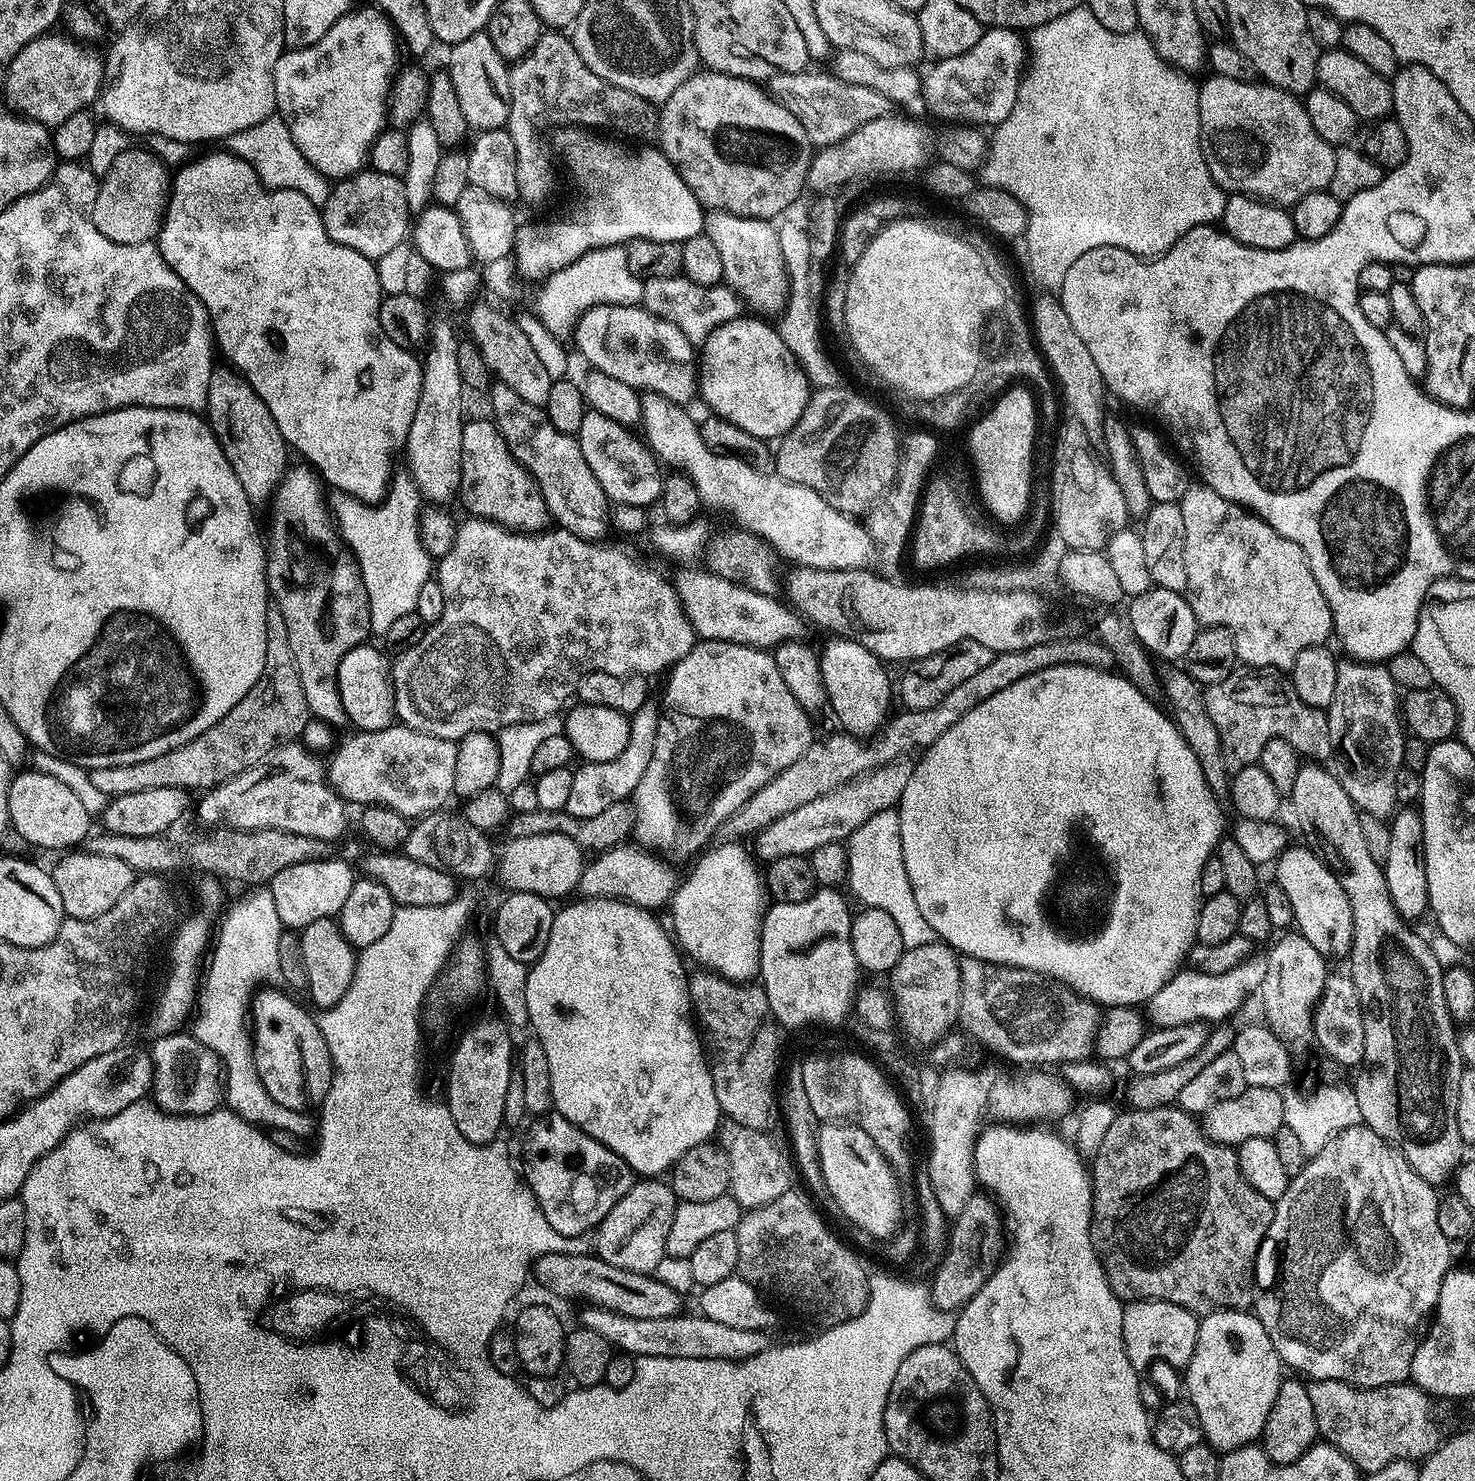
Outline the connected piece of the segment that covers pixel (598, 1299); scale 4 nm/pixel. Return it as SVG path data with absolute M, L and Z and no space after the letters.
M577 1250L542 1254L531 1265L530 1272L548 1292L568 1300L588 1300L589 1305L605 1308L630 1318L670 1318L681 1311L680 1296L669 1281L652 1274L634 1274L618 1270L595 1254L583 1256Z

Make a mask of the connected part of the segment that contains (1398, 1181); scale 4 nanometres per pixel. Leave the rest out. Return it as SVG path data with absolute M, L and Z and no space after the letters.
M1361 1122L1334 1134L1320 1153L1305 1163L1300 1173L1291 1177L1286 1194L1275 1201L1274 1218L1270 1222L1268 1239L1262 1242L1261 1253L1267 1254L1272 1248L1272 1281L1263 1285L1262 1291L1254 1301L1254 1314L1262 1322L1264 1329L1270 1334L1270 1342L1274 1342L1274 1350L1285 1365L1293 1368L1293 1373L1307 1378L1309 1381L1344 1380L1347 1384L1355 1384L1357 1388L1377 1388L1387 1384L1403 1384L1412 1375L1412 1359L1416 1353L1417 1341L1412 1340L1416 1327L1433 1315L1436 1303L1442 1290L1442 1282L1453 1267L1453 1245L1442 1234L1438 1226L1438 1206L1441 1197L1436 1196L1437 1189L1428 1184L1410 1166L1403 1152L1391 1139L1374 1134Z

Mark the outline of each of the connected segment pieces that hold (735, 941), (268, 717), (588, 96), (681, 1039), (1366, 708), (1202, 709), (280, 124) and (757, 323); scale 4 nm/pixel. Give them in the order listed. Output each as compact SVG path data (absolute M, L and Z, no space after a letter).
M740 844L711 848L691 865L692 873L679 881L670 900L670 928L675 943L689 961L697 960L701 969L728 980L748 982L760 970L760 927L766 911L766 884L749 849L748 853Z
M275 602L269 603L266 610L266 662L262 662L262 674L258 674L258 682L246 690L242 702L234 706L210 730L202 730L198 738L186 742L182 746L174 746L166 750L166 754L158 754L158 758L146 758L146 762L130 762L126 766L106 766L93 768L88 776L97 790L111 798L122 794L138 794L138 790L158 790L161 786L174 786L189 790L209 790L216 785L231 780L233 776L254 765L276 747L303 737L310 713L306 706L306 694L302 694L302 678L298 678L298 666L294 662L294 650L290 650L290 638L286 630L286 618L282 618L282 610Z
M548 30L540 35L534 50L511 65L508 77L512 105L506 127L510 138L514 138L518 186L523 199L536 200L548 188L548 176L544 173L548 164L536 160L536 119L539 116L557 116L564 120L560 122L575 122L592 130L620 128L619 135L624 138L657 135L657 105L646 98L638 98L638 94L630 94L630 90L622 90L622 86L598 78L598 74L578 58L578 50L563 31Z
M579 898L579 899L580 899L580 900L576 900L576 899L573 899L573 900L572 900L572 901L571 901L571 902L568 902L568 903L572 903L572 902L573 902L573 904L568 904L568 905L566 905L566 906L565 906L565 908L564 908L564 909L562 909L562 910L561 910L561 912L560 912L560 909L559 909L559 911L557 911L557 912L556 912L556 913L555 913L555 915L553 915L553 918L552 918L552 925L551 925L551 926L550 926L550 942L546 942L546 950L545 950L545 951L544 951L544 953L543 953L543 954L541 954L541 956L539 956L539 957L538 957L538 958L537 958L537 959L536 959L536 962L535 962L535 964L533 964L533 965L531 965L531 967L529 967L529 968L528 968L528 977L527 977L527 978L526 978L526 1005L527 1005L527 1009L528 1009L528 1010L529 1010L529 1018L528 1018L528 1024L529 1024L529 1025L530 1025L530 1028L533 1028L533 1030L534 1030L534 1031L536 1031L536 1032L533 1032L533 1033L534 1033L534 1036L535 1036L535 1039L537 1039L537 1040L539 1040L539 1042L540 1042L540 1045L541 1045L541 1046L542 1046L542 1050L546 1050L546 1058L547 1058L547 1060L549 1060L549 1061L550 1061L550 1090L551 1090L551 1091L552 1091L552 1106L553 1106L553 1109L555 1109L555 1111L557 1111L557 1112L559 1112L559 1113L560 1113L560 1115L561 1115L561 1116L565 1116L565 1117L566 1117L566 1118L567 1118L567 1120L569 1120L569 1122L570 1122L570 1123L572 1123L572 1124L573 1124L573 1125L574 1125L574 1126L578 1126L578 1127L579 1127L579 1128L580 1128L580 1129L581 1129L581 1130L582 1130L582 1131L583 1131L583 1132L584 1132L584 1133L586 1133L586 1135L588 1135L588 1136L589 1136L589 1137L590 1137L590 1138L594 1138L594 1139L595 1139L595 1140L597 1140L597 1141L598 1141L598 1142L602 1142L602 1143L603 1143L603 1144L604 1144L604 1145L605 1145L605 1146L606 1146L606 1147L607 1147L607 1148L609 1148L609 1149L610 1149L610 1150L614 1150L614 1154L618 1154L618 1155L619 1155L619 1156L620 1156L620 1157L621 1157L621 1158L623 1158L623 1160L624 1160L624 1161L626 1161L626 1163L628 1163L628 1164L629 1164L629 1166L631 1166L631 1168L632 1168L632 1170L633 1170L633 1173L636 1173L636 1174L639 1174L639 1175L640 1175L640 1176L641 1176L641 1177L644 1177L644 1178L656 1178L656 1177L659 1177L659 1176L660 1176L660 1175L661 1175L661 1174L664 1174L664 1173L667 1173L667 1172L668 1172L668 1171L669 1171L669 1169L671 1169L671 1167L672 1167L672 1165L673 1165L673 1164L675 1164L675 1163L676 1163L676 1160L677 1160L677 1159L678 1159L678 1158L682 1158L682 1154L686 1154L686 1150L690 1150L690 1149L691 1149L691 1148L693 1148L693 1147L694 1147L694 1146L698 1146L698 1145L699 1145L699 1144L706 1144L706 1143L709 1143L709 1141L711 1141L711 1140L712 1140L712 1139L713 1139L713 1137L715 1137L715 1136L712 1136L712 1135L714 1135L714 1134L715 1134L715 1132L716 1132L716 1127L718 1127L718 1126L719 1126L719 1124L720 1124L720 1120L721 1120L721 1121L722 1121L722 1113L721 1113L721 1110L720 1110L720 1107L719 1107L719 1106L718 1106L718 1098L717 1098L717 1097L716 1097L716 1095L715 1095L715 1094L714 1094L714 1082L713 1082L713 1081L712 1081L712 1071L711 1071L711 1070L710 1070L710 1069L709 1069L709 1068L708 1068L708 1061L707 1061L707 1059L706 1059L706 1053L705 1053L705 1050L704 1050L704 1045L703 1045L703 1043L702 1043L702 1040L701 1040L701 1037L700 1037L700 1036L699 1036L699 1035L698 1035L698 1028L697 1028L697 1025L696 1025L696 1024L695 1024L695 1023L694 1023L694 1020L693 1020L693 1016L694 1016L694 1009L693 1009L693 1007L692 1007L692 996L691 996L691 994L689 994L689 993L688 993L688 981L689 981L689 979L690 979L690 976L689 976L689 973L687 973L687 974L686 974L686 973L684 973L684 964L685 964L685 961L684 961L684 960L683 960L683 959L682 959L682 956L681 956L681 953L680 953L680 952L679 952L679 951L678 951L678 948L677 948L677 945L676 945L676 944L675 944L675 943L674 943L674 940L673 940L673 937L672 937L672 936L671 936L671 935L670 935L670 932L669 932L669 929L668 929L668 928L667 928L667 927L665 927L665 925L664 925L664 928L665 928L665 929L664 929L664 928L663 928L663 926L662 926L662 925L660 925L660 924L659 924L659 922L658 922L658 921L656 921L656 920L655 920L655 918L654 918L654 917L652 917L652 916L655 916L655 915L653 915L653 913L652 913L652 912L651 912L651 911L649 911L649 909L646 909L646 908L640 908L640 907L638 907L638 906L637 906L637 905L634 905L634 904L629 904L629 903L628 903L628 902L627 902L627 901L626 901L626 900L618 900L618 899L597 899L597 898Z
M1350 658L1350 666L1340 662L1336 669L1338 682L1334 686L1334 698L1326 709L1336 777L1360 812L1388 820L1398 808L1394 786L1398 770L1403 765L1406 737L1398 711L1396 683L1380 662L1361 662L1357 668L1352 668Z
M1168 662L1163 667L1158 672L1160 690L1163 699L1165 701L1168 699L1167 707L1170 709L1170 715L1176 722L1176 728L1186 738L1187 745L1194 751L1194 756L1198 758L1203 777L1206 778L1212 792L1218 798L1223 797L1230 783L1230 769L1225 764L1221 738L1218 736L1218 730L1215 729L1214 721L1210 718L1210 710L1206 710L1204 688L1197 680L1190 678L1190 674L1186 674L1186 670L1179 663Z
M279 115L266 117L258 126L250 126L246 130L238 130L238 134L230 134L226 141L227 151L238 158L250 162L254 174L258 174L265 188L278 190L298 190L298 194L306 194L310 202L323 206L330 191L330 181L323 176L306 158L302 158L302 150L294 146L294 138L290 138L290 130Z
M741 318L726 322L704 340L698 352L698 396L708 403L709 413L734 422L734 426L742 426L746 434L772 442L783 438L798 420L808 401L810 385L794 354L782 342L779 331L763 319L748 319L752 320Z

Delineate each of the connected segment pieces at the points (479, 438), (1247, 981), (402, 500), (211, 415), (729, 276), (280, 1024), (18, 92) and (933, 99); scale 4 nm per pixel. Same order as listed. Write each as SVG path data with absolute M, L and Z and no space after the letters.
M469 419L462 430L462 478L458 500L472 511L469 513L473 517L492 520L514 532L535 534L545 531L550 524L540 485L516 461L491 419Z
M1252 954L1240 965L1224 974L1204 974L1193 970L1181 970L1172 976L1158 994L1146 1001L1146 1020L1153 1029L1199 1024L1201 1022L1224 1022L1248 1000L1248 995L1259 993L1262 978L1266 978L1267 955Z
M397 475L393 479L382 503L370 505L365 504L363 500L355 500L352 496L341 495L340 501L334 504L336 526L344 538L344 543L355 556L356 565L360 567L362 582L366 586L366 594L370 602L370 626L372 632L376 634L383 634L386 630L390 630L392 623L402 618L402 614L415 612L418 594L422 591L423 584L434 572L433 557L429 556L420 541L422 497L416 491L411 475L403 475Z
M216 366L212 370L206 419L226 454L226 462L230 462L234 474L238 474L242 490L246 490L253 505L260 506L263 500L265 503L275 492L289 467L290 449L278 430L278 422L274 422L274 414L270 414L266 402L258 398L254 386L250 386L248 379L235 368L223 367Z
M709 211L704 217L703 235L708 236L710 242L714 242L714 246L718 246L718 254L722 254L723 283L736 292L743 307L747 311L749 308L752 311L749 313L760 318L779 317L784 311L785 304L788 303L790 281L786 262L782 258L782 246L778 246L776 224L772 220L759 220L758 218L746 218L738 214L730 214L729 212Z
M266 991L253 1001L250 1015L253 1026L251 1029L252 1049L254 1062L258 1066L258 1078L262 1078L262 1086L266 1086L266 1094L270 1094L274 1102L282 1102L282 1106L287 1108L315 1109L323 1104L334 1075L332 1055L326 1046L326 1038L316 1025L316 1016L313 1013L308 1013L302 1005L295 1004L288 996L282 996L278 992L264 992Z
M45 34L34 38L18 54L8 61L6 67L8 77L6 86L2 89L3 103L7 104L13 112L30 120L47 126L49 129L57 128L70 114L87 109L88 103L99 97L100 89L104 83L104 60L96 52L91 52L91 47L77 42L75 39L64 36L52 36Z
M989 27L966 54L937 60L932 69L923 73L924 107L941 116L944 122L963 122L965 125L995 126L1014 110L1017 86L1026 58L1026 42L1015 28Z

